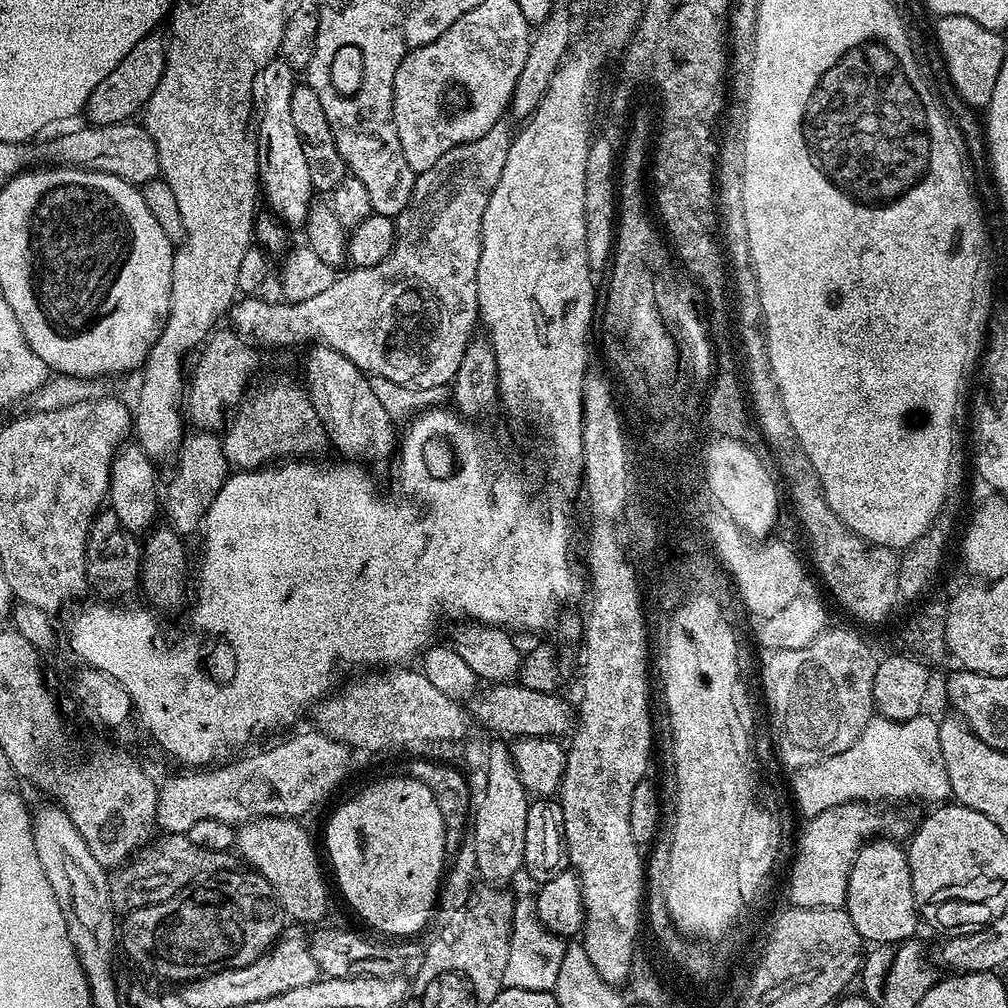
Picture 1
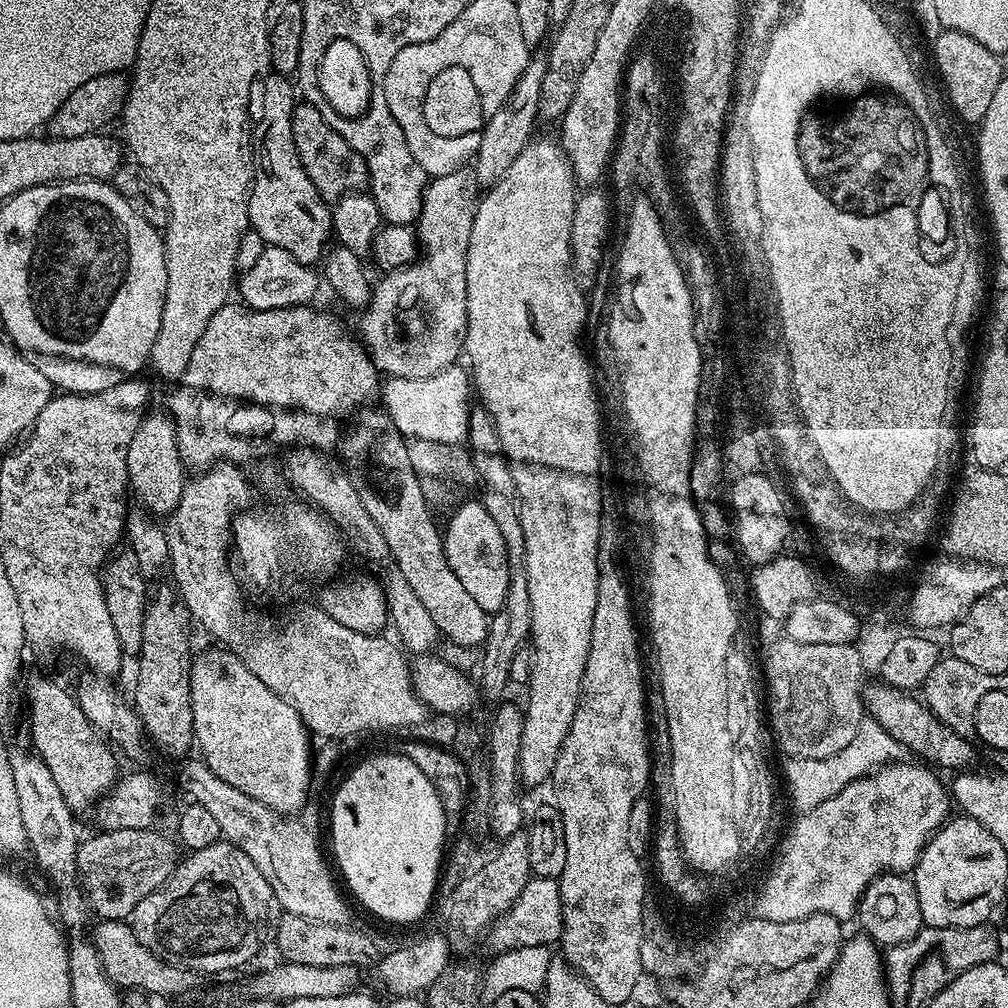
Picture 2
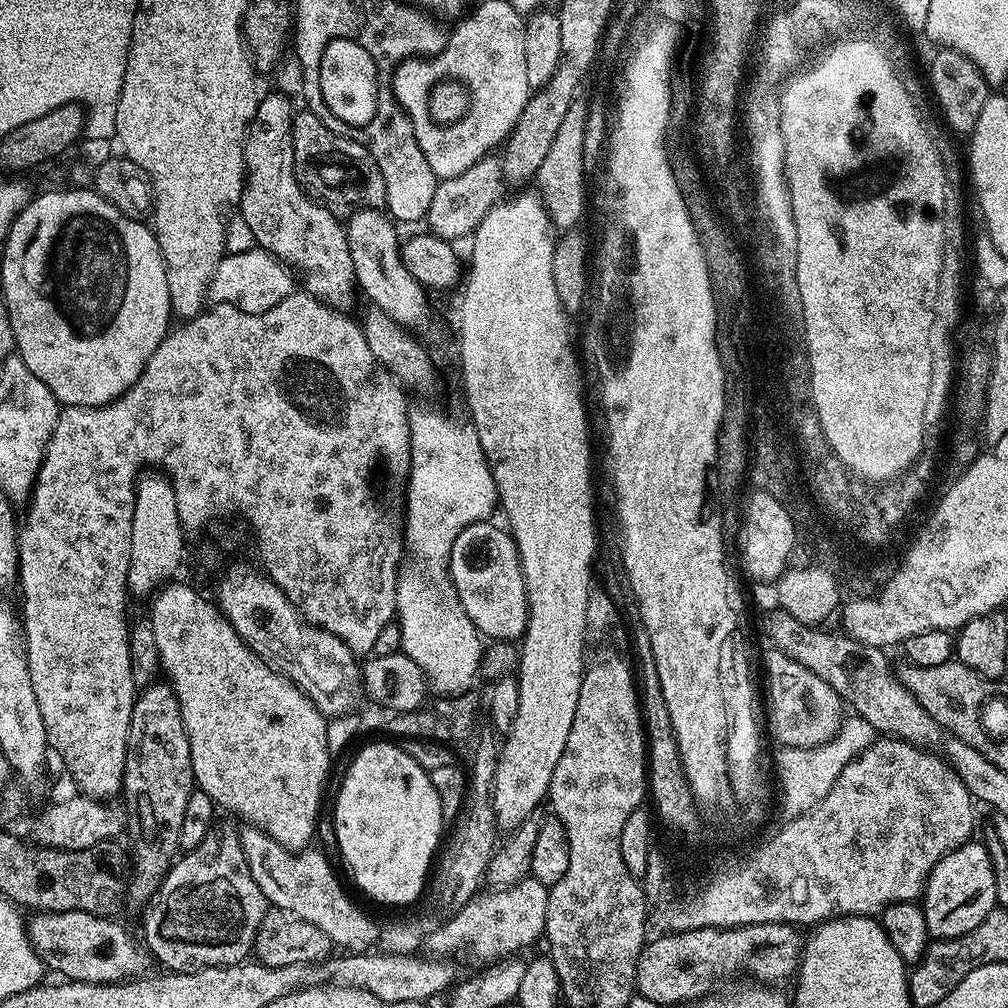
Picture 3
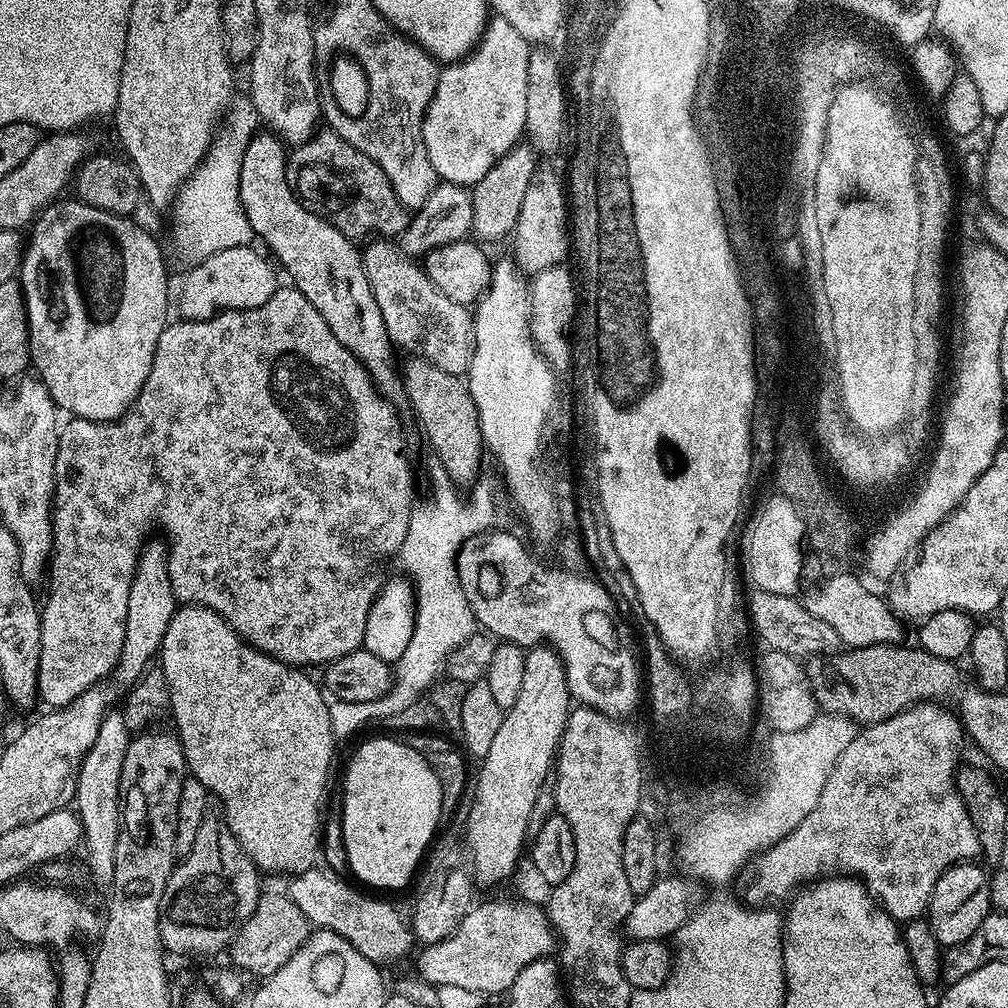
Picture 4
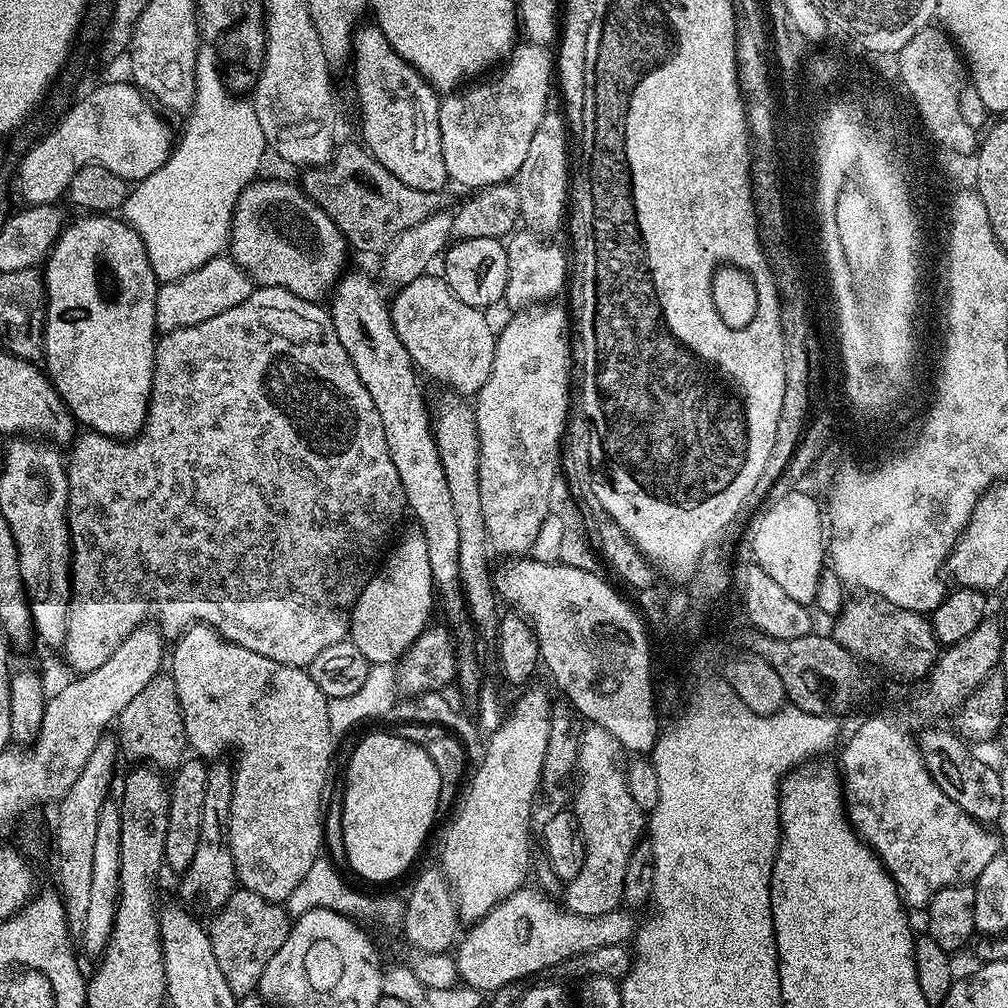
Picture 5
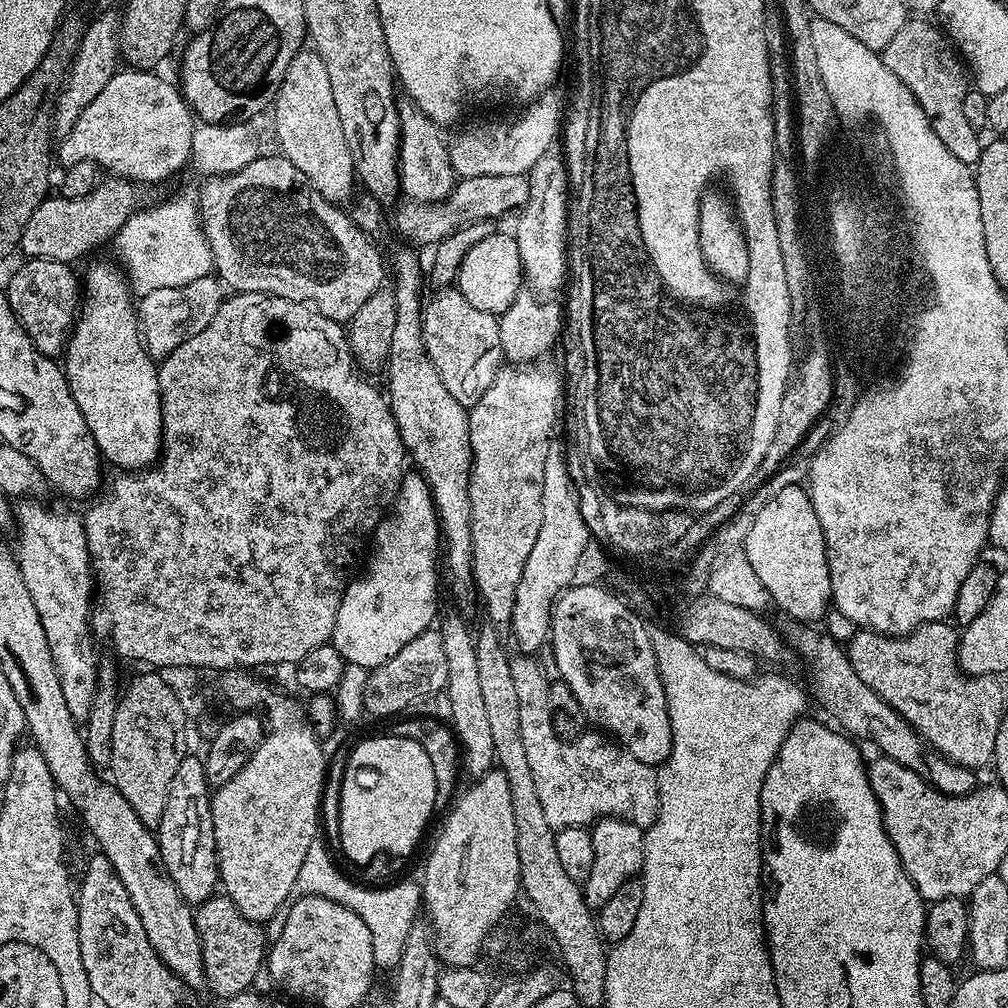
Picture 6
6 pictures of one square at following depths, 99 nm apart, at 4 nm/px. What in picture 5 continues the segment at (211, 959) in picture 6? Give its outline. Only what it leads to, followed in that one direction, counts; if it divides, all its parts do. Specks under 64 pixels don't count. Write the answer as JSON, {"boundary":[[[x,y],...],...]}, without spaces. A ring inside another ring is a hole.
{"boundary":[[[237,887],[226,906],[211,917],[212,924],[207,925],[210,946],[214,946],[214,958],[226,978],[226,986],[238,998],[255,993],[260,986],[262,970],[266,962],[278,954],[282,942],[292,929],[292,920],[283,903],[274,900],[263,900],[250,890]]]}

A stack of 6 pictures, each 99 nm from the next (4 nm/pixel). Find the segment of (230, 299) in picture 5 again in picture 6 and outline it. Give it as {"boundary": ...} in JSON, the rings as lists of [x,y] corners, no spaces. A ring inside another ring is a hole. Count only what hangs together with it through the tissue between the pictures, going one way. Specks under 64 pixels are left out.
{"boundary":[[[212,274],[182,286],[150,290],[150,294],[140,296],[140,335],[148,355],[157,362],[165,360],[171,352],[178,350],[178,346],[182,346],[182,342],[186,342],[194,334],[202,334],[202,330],[206,330],[206,326],[214,322],[214,314],[218,314],[225,299],[225,285]]]}

